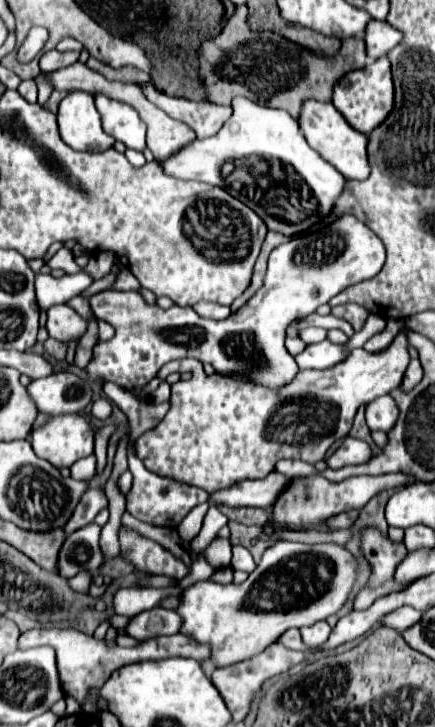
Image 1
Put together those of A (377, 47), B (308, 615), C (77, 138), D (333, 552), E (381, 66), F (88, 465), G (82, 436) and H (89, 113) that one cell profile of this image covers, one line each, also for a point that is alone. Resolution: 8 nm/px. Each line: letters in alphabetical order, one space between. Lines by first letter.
A
B D
C H
E
F
G

